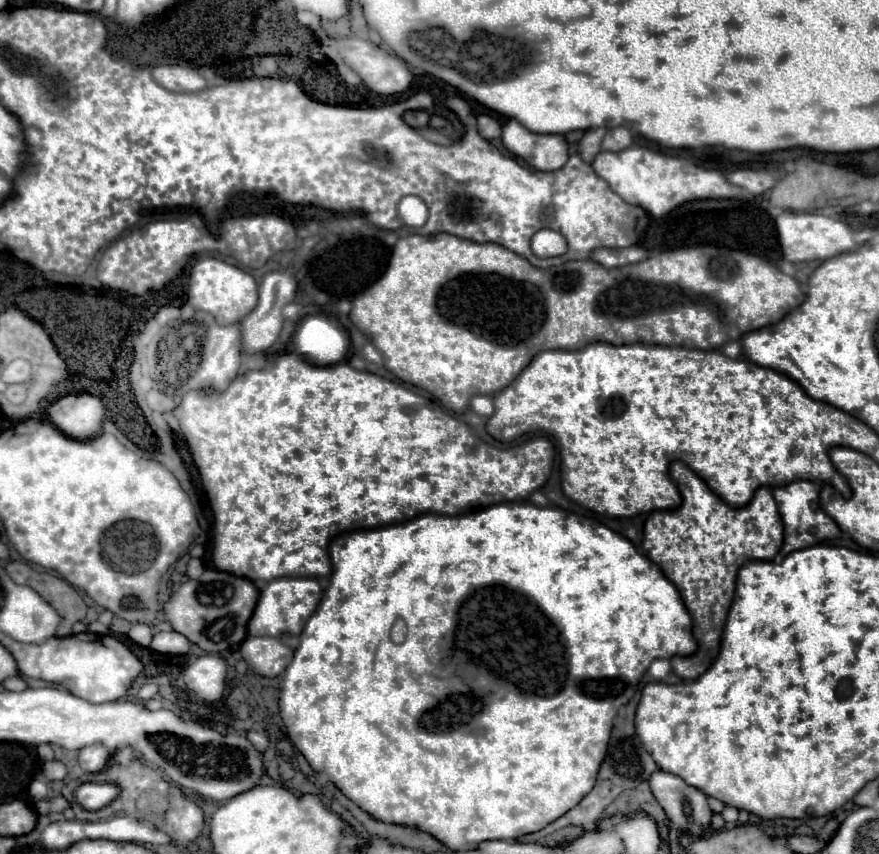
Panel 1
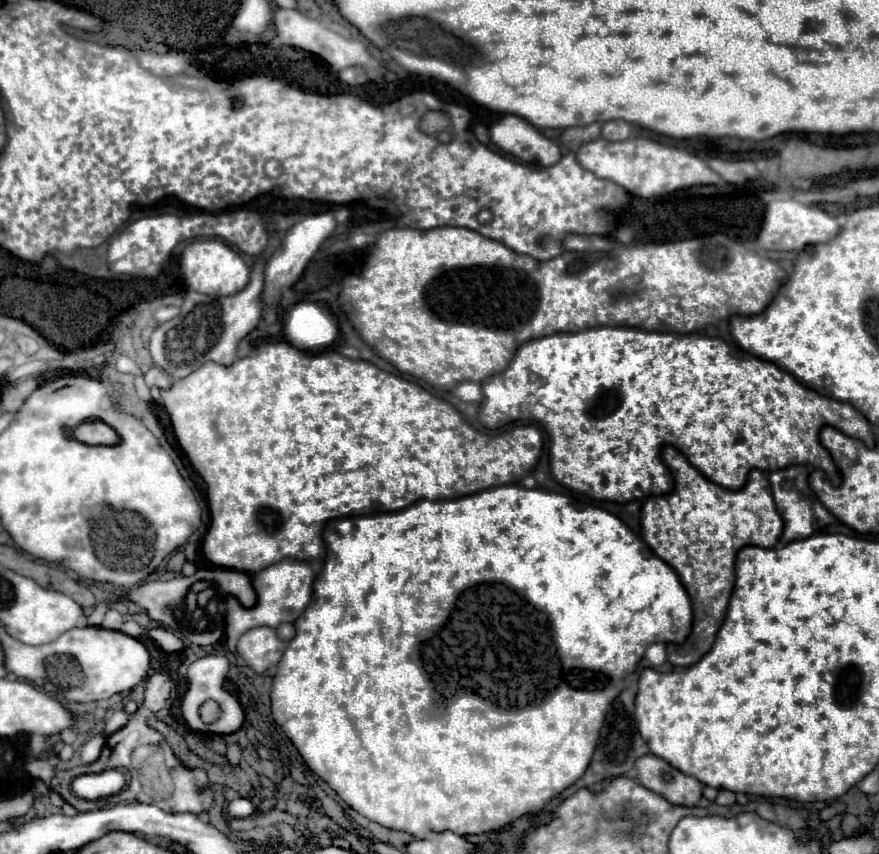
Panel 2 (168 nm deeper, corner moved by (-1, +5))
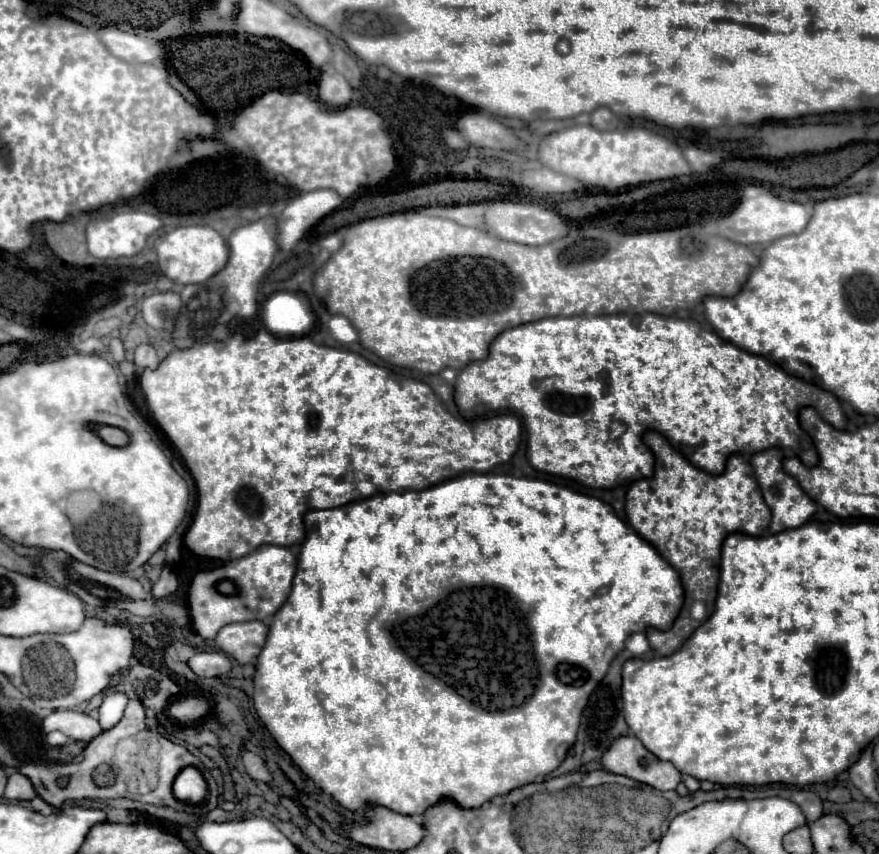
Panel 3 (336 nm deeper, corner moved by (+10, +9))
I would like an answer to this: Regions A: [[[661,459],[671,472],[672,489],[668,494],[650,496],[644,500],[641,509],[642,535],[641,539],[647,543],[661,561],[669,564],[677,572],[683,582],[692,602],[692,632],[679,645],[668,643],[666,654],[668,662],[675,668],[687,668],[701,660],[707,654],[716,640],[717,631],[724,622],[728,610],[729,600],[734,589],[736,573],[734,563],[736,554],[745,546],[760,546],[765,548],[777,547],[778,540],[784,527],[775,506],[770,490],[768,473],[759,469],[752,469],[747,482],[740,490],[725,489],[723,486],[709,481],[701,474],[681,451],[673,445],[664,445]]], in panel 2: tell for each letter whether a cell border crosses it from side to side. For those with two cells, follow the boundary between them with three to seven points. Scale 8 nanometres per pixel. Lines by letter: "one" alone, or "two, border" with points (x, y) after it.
A: one

